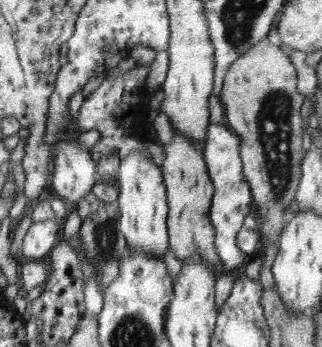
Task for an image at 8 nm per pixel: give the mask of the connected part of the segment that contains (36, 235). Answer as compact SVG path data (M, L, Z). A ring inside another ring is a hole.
M57 219L33 222L23 240L20 252L27 260L43 262L58 243L62 227L62 222Z

